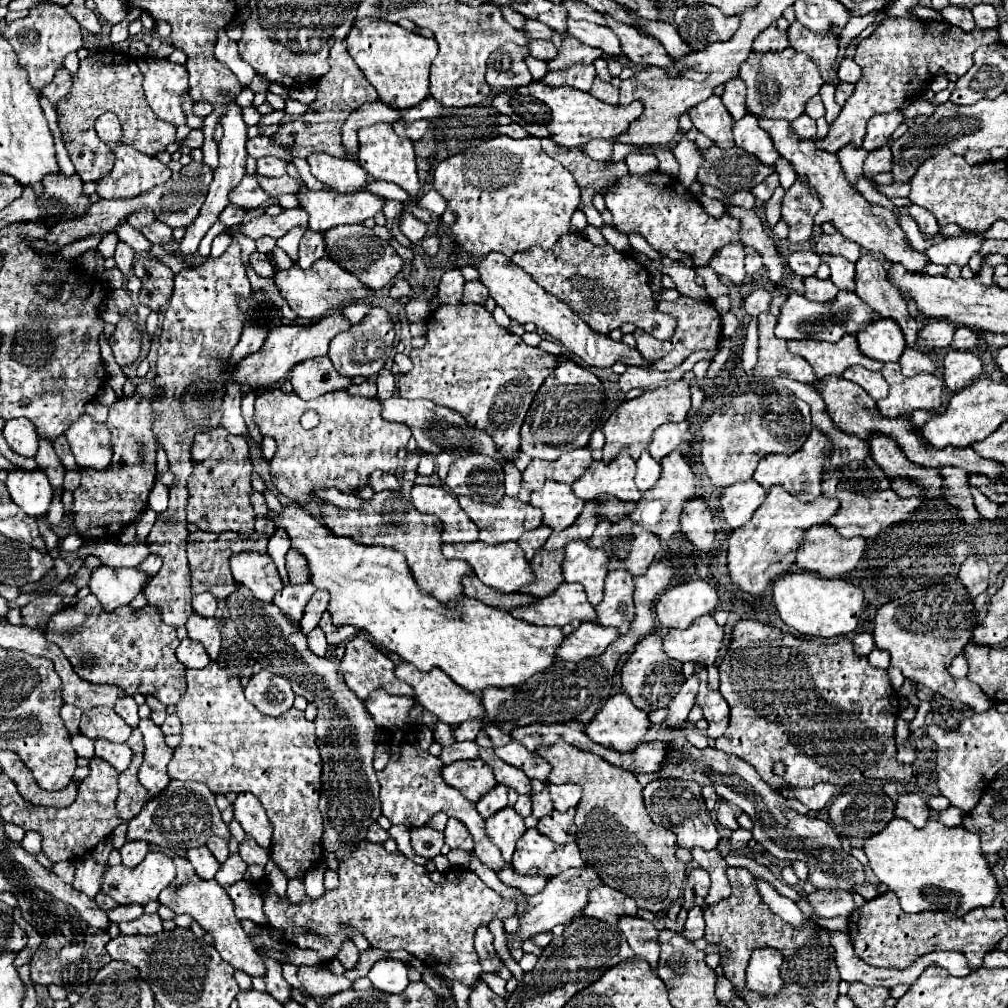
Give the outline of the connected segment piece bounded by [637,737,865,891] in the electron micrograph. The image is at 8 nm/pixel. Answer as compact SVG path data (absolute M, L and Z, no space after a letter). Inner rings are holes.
M685 737L675 739L669 745L669 755L661 771L657 773L639 773L637 781L645 787L647 783L659 779L659 777L673 777L673 779L691 779L697 781L699 785L711 785L715 787L717 795L729 803L735 803L741 811L745 811L751 821L753 821L753 839L763 845L771 855L777 859L801 859L809 867L809 881L815 885L815 889L845 889L851 891L855 883L865 883L865 873L863 865L855 859L849 857L837 833L831 829L827 821L821 819L811 819L807 815L799 815L787 805L787 799L777 791L769 789L761 777L757 777L757 771L741 761L735 755L723 753L715 747L707 749L697 749L693 747ZM791 839L793 841L783 841Z

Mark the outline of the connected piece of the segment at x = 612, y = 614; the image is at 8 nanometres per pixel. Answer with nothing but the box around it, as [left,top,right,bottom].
[595,569,635,635]

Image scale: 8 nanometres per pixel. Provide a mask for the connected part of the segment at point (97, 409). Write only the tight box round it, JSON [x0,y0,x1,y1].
[85,401,107,423]

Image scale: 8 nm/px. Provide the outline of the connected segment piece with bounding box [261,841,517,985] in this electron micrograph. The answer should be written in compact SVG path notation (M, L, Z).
M361 841L351 855L345 855L339 861L339 887L325 891L321 897L305 897L301 903L293 905L287 897L279 897L271 885L263 887L261 899L265 901L267 925L279 931L287 943L297 945L299 949L313 949L319 953L323 963L329 963L341 951L341 945L351 939L345 929L359 931L375 949L393 951L405 949L407 953L421 959L429 969L435 969L437 975L443 975L449 981L459 981L471 985L481 975L481 965L477 951L473 947L475 931L483 925L489 925L493 917L505 921L515 915L517 901L503 899L499 893L489 889L473 871L465 867L453 867L443 873L439 883L429 879L429 871L423 865L413 863L403 853L389 853L379 843Z

